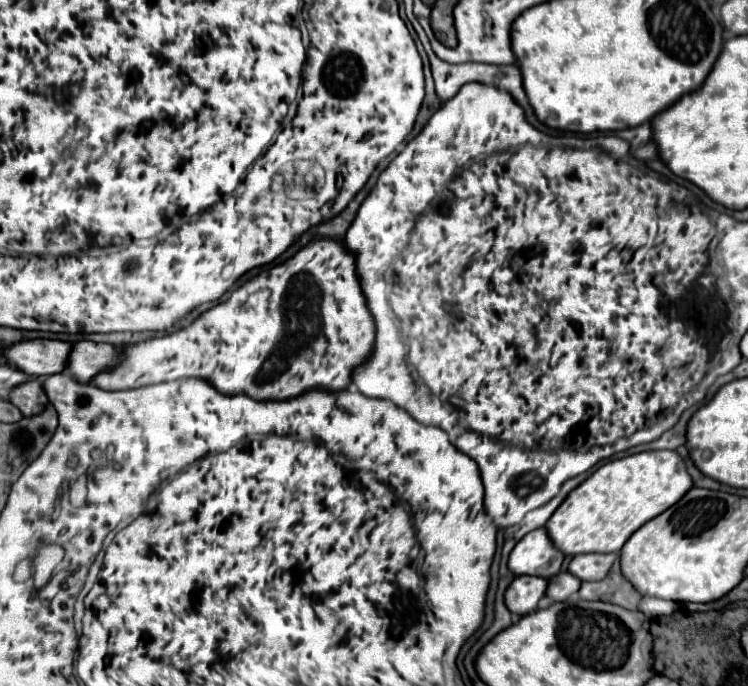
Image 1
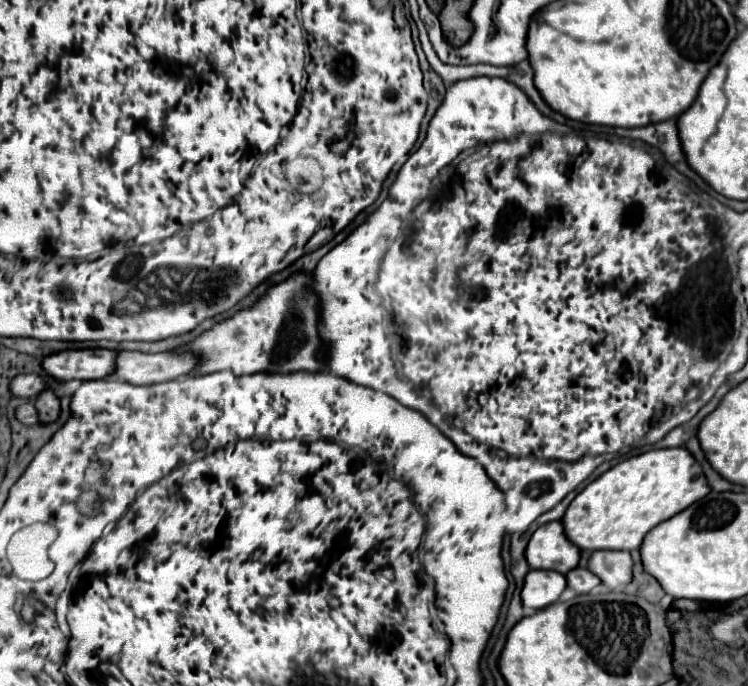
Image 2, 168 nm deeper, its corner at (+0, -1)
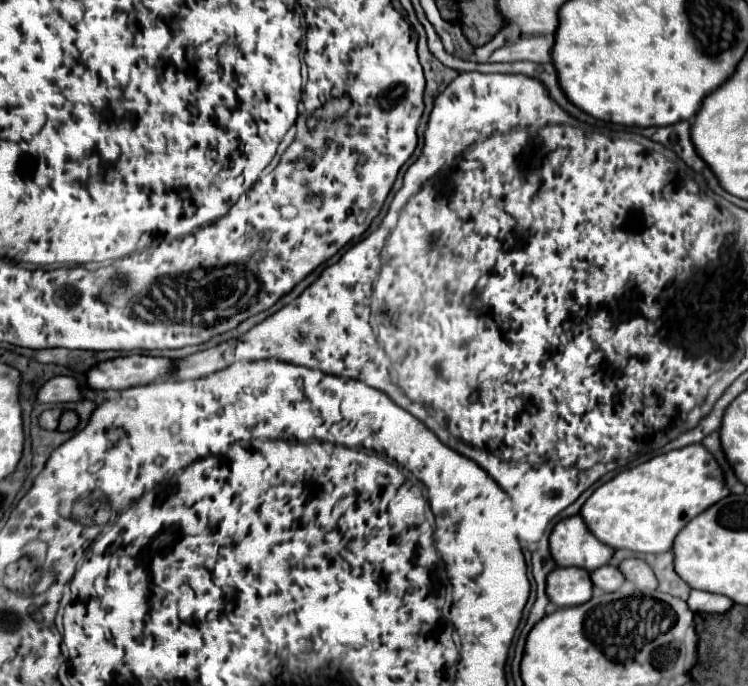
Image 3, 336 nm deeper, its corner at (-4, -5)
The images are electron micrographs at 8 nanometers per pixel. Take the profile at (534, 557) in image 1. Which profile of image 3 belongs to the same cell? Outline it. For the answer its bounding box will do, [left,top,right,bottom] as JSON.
[550,516,614,572]

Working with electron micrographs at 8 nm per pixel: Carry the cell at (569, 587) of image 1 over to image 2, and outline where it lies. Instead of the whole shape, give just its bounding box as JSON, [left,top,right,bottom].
[566,568,600,594]

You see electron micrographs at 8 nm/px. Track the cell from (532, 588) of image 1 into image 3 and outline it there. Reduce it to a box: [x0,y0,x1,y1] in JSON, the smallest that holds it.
[546,568,590,606]

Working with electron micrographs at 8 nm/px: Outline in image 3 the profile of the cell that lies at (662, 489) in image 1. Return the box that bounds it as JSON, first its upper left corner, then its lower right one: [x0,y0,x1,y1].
[580,444,728,554]

